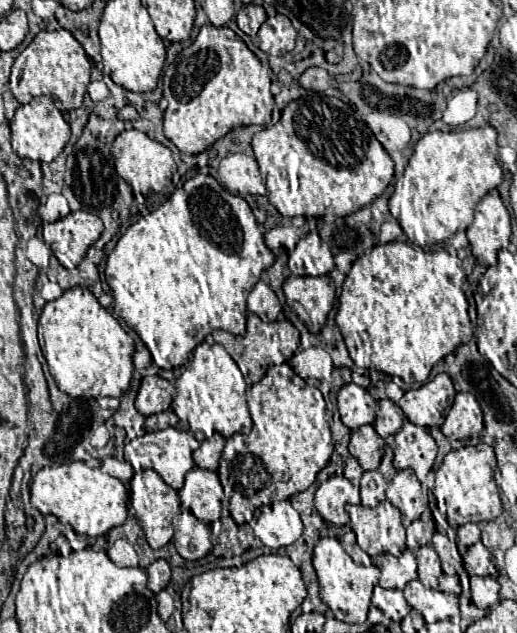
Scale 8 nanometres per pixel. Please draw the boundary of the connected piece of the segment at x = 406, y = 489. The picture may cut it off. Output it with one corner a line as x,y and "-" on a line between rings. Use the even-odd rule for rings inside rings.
403,469
395,475
395,479
387,487
387,501
401,511
405,527
419,519
427,507
421,483
411,469

